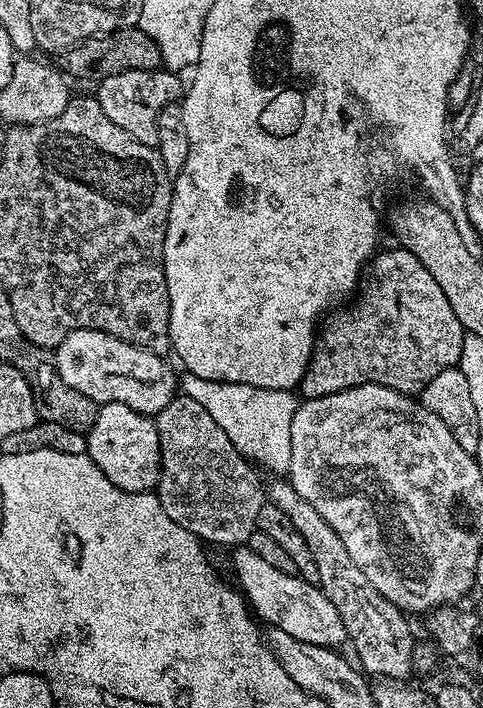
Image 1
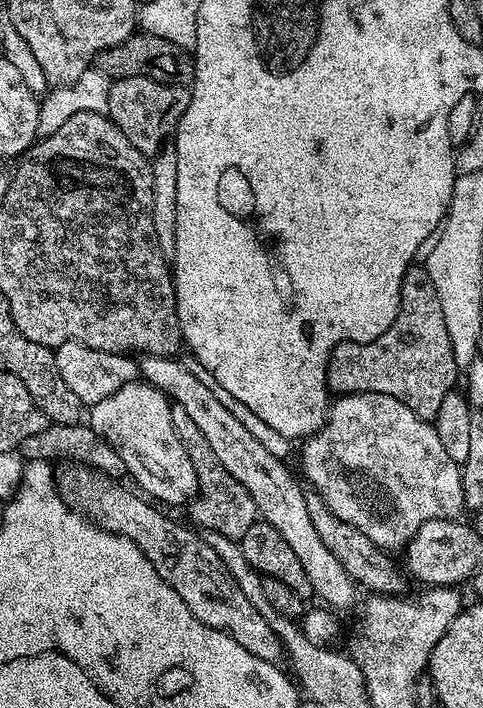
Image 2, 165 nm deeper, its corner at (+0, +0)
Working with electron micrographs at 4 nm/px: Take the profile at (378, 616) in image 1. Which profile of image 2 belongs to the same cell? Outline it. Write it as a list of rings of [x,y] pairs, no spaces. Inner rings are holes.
[[[141,355],[139,360],[139,375],[141,372],[144,375],[141,377],[147,383],[186,408],[187,414],[190,414],[195,425],[205,435],[222,466],[250,492],[259,519],[274,526],[274,530],[278,530],[282,538],[286,538],[294,554],[298,555],[298,562],[306,570],[313,595],[318,600],[324,600],[323,603],[334,610],[348,608],[353,603],[354,606],[357,603],[357,585],[318,536],[306,507],[305,489],[300,488],[291,470],[287,468],[289,465],[270,454],[270,450],[266,450],[266,446],[262,446],[262,442],[258,442],[258,438],[254,438],[254,434],[250,434],[250,430],[246,430],[246,426],[242,426],[242,422],[234,418],[232,411],[218,398],[214,398],[207,386],[202,386],[202,382],[198,382],[198,378],[194,378],[194,374],[190,374],[190,370],[186,370],[179,359]]]

